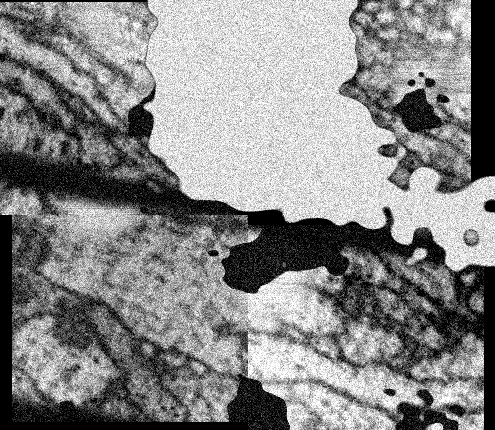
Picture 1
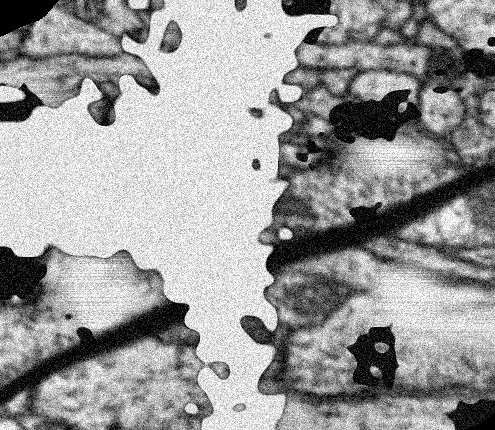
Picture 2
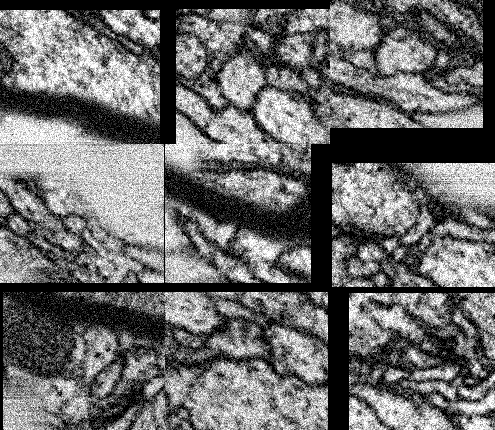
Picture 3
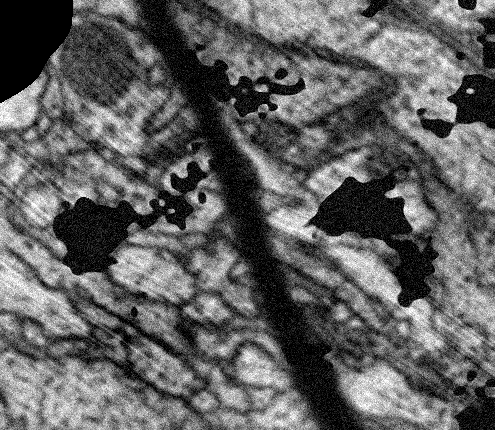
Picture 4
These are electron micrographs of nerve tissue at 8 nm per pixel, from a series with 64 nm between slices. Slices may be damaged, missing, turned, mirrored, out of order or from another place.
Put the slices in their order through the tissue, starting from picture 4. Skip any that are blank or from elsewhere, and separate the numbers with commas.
4, 3, 1, 2

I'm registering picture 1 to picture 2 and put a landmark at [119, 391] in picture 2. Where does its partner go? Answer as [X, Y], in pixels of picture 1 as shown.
[165, 267]

